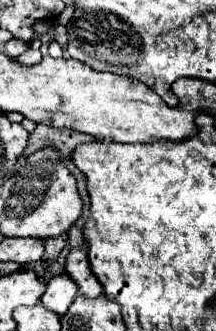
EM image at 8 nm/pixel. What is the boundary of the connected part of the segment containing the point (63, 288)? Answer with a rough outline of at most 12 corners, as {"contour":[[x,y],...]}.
{"contour":[[60,273],[48,281],[40,301],[56,315],[72,305],[78,285]]}

